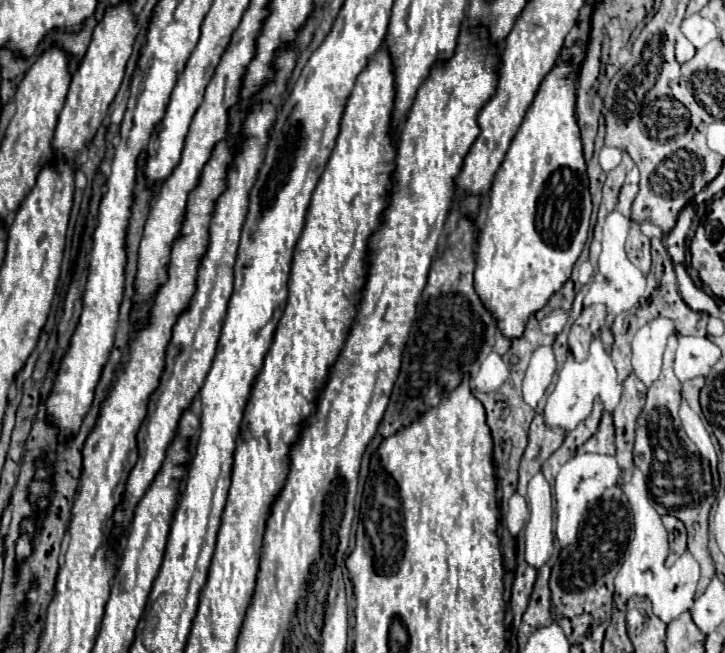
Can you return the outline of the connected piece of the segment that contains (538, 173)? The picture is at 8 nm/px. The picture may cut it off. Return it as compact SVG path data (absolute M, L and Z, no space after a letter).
M558 60L542 80L490 188L488 214L478 236L474 286L484 306L498 320L502 334L508 338L522 336L528 318L562 288L588 238L592 196L588 190L586 162L576 122L576 84L578 74L572 60Z

